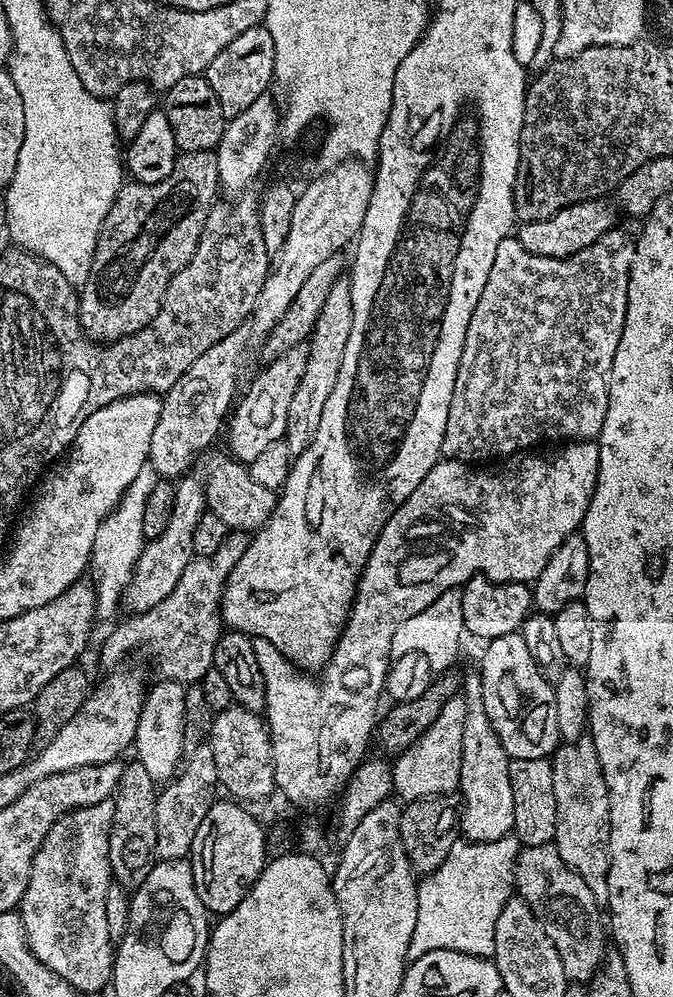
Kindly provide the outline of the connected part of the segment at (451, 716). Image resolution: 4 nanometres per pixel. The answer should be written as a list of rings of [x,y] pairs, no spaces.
[[[457,694],[442,706],[442,714],[434,718],[434,726],[426,730],[408,749],[395,757],[391,765],[394,792],[401,801],[421,800],[427,796],[452,794],[459,789],[462,774],[462,730],[466,721],[467,704]]]

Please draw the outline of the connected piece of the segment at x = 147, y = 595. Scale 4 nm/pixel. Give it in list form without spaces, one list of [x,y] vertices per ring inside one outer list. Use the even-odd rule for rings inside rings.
[[[192,474],[185,475],[176,484],[174,514],[170,518],[170,523],[156,540],[145,543],[142,554],[134,566],[134,574],[126,586],[122,601],[123,607],[129,608],[127,610],[129,613],[145,612],[158,606],[158,602],[162,602],[162,598],[166,598],[166,594],[170,594],[174,586],[178,586],[178,578],[182,578],[182,570],[186,570],[188,563],[194,559],[192,551],[194,526],[198,526],[198,518],[202,518],[205,511],[203,479],[196,477],[195,480]]]

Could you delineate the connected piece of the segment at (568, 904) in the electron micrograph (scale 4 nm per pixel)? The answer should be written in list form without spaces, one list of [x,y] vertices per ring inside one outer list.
[[[555,843],[521,847],[516,860],[514,892],[534,910],[538,922],[546,930],[546,938],[554,942],[554,950],[558,950],[562,958],[562,970],[566,970],[569,981],[591,980],[599,972],[606,955],[606,924],[600,921],[602,908],[596,903],[594,894],[590,894],[590,886],[562,862]]]

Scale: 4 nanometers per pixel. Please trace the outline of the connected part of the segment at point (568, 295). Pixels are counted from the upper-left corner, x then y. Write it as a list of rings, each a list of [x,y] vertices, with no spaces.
[[[612,228],[602,234],[602,238],[594,242],[594,246],[586,246],[586,250],[578,250],[578,254],[566,258],[542,258],[538,254],[530,254],[530,250],[526,250],[526,246],[522,246],[522,242],[515,235],[507,236],[505,240],[498,242],[498,251],[494,253],[494,266],[490,266],[490,278],[486,278],[486,287],[482,290],[482,298],[478,298],[478,306],[474,306],[474,314],[470,314],[466,346],[462,346],[462,362],[458,362],[458,378],[454,382],[454,398],[450,398],[450,414],[446,418],[446,434],[440,451],[443,459],[492,462],[497,458],[508,458],[513,454],[535,449],[543,440],[571,442],[596,440],[599,437],[602,422],[606,418],[610,370],[614,366],[614,354],[618,350],[618,342],[622,338],[626,322],[628,283],[636,249],[633,233],[623,232],[622,228]]]

